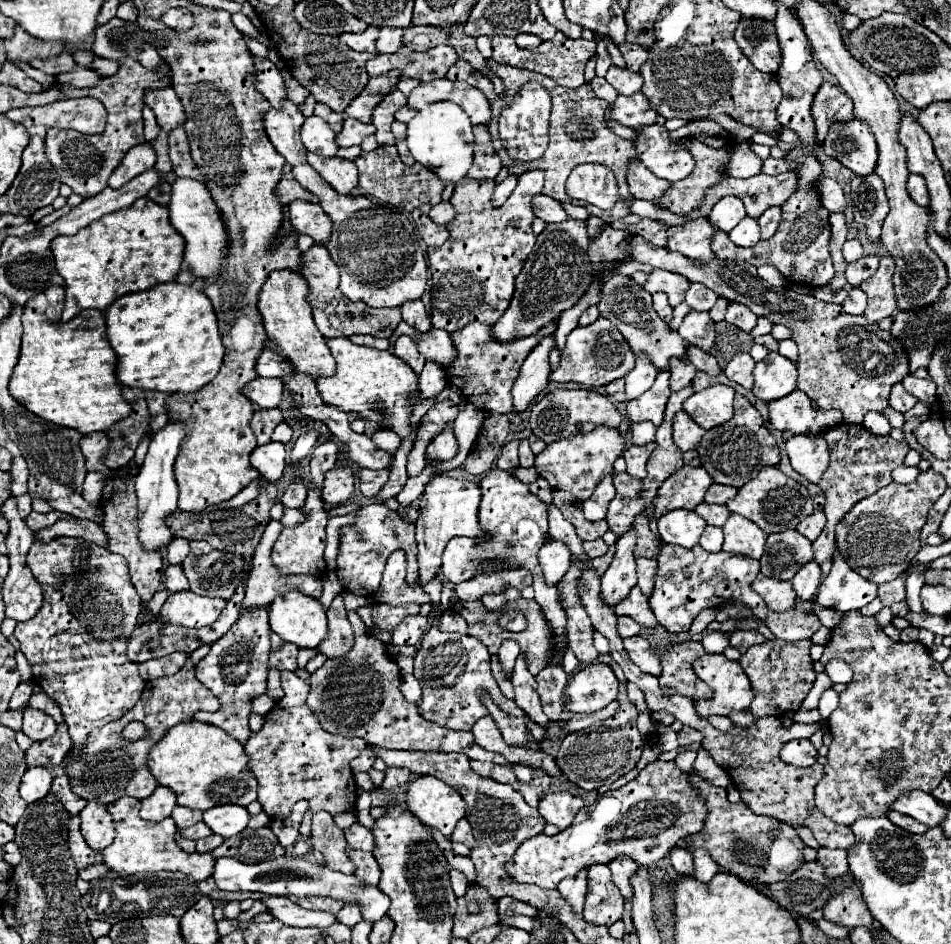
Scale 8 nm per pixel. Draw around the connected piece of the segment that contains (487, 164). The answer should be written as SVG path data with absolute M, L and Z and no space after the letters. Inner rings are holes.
M475 126L473 132L477 142L475 142L475 160L469 170L469 178L481 178L481 180L495 178L501 170L501 160L493 150L487 126Z

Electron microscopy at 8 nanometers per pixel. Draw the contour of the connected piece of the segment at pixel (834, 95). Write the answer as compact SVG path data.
M823 82L817 90L813 104L811 104L811 116L815 118L815 134L817 134L817 146L823 146L825 138L825 126L835 122L849 122L853 120L853 102L839 90L839 86L831 82Z

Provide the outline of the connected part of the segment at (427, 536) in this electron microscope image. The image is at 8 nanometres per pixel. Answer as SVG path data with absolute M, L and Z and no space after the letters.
M437 474L433 480L427 484L425 492L421 494L419 500L419 518L415 522L415 536L417 536L417 546L419 546L419 582L427 582L439 572L441 566L441 554L447 546L447 542L455 536L469 536L469 538L481 538L487 540L491 534L487 534L479 526L479 502L481 502L481 490L477 484L465 482L465 480L453 480L447 474Z

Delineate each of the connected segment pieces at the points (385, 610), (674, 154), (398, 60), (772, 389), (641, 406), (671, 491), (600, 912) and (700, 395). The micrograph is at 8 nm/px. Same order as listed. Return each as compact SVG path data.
M373 604L357 608L357 614L365 622L371 636L379 642L389 644L393 628L407 616L419 614L419 604L401 604L401 606L387 606L387 604Z
M647 126L647 130L637 130L635 150L643 164L659 178L669 182L683 180L695 168L695 160L689 150L675 144L669 138L665 126Z
M403 46L397 54L377 54L373 56L365 70L369 76L379 76L389 70L401 70L407 78L417 78L429 82L435 78L445 78L447 70L457 62L457 54L451 46L437 46L427 52L411 52Z
M771 352L765 360L755 364L753 394L759 400L773 402L797 388L797 366L785 356Z
M659 372L655 378L655 384L647 392L627 402L627 416L631 418L631 422L651 420L655 426L659 426L663 422L663 412L665 412L665 404L669 396L671 396L669 374Z
M683 466L661 484L655 498L655 518L677 508L693 510L703 502L703 496L711 484L713 480L703 468Z
M607 864L589 866L589 890L585 898L583 916L587 922L611 926L623 916L623 896L611 880Z
M717 384L695 392L683 402L683 410L705 430L733 418L733 388Z

